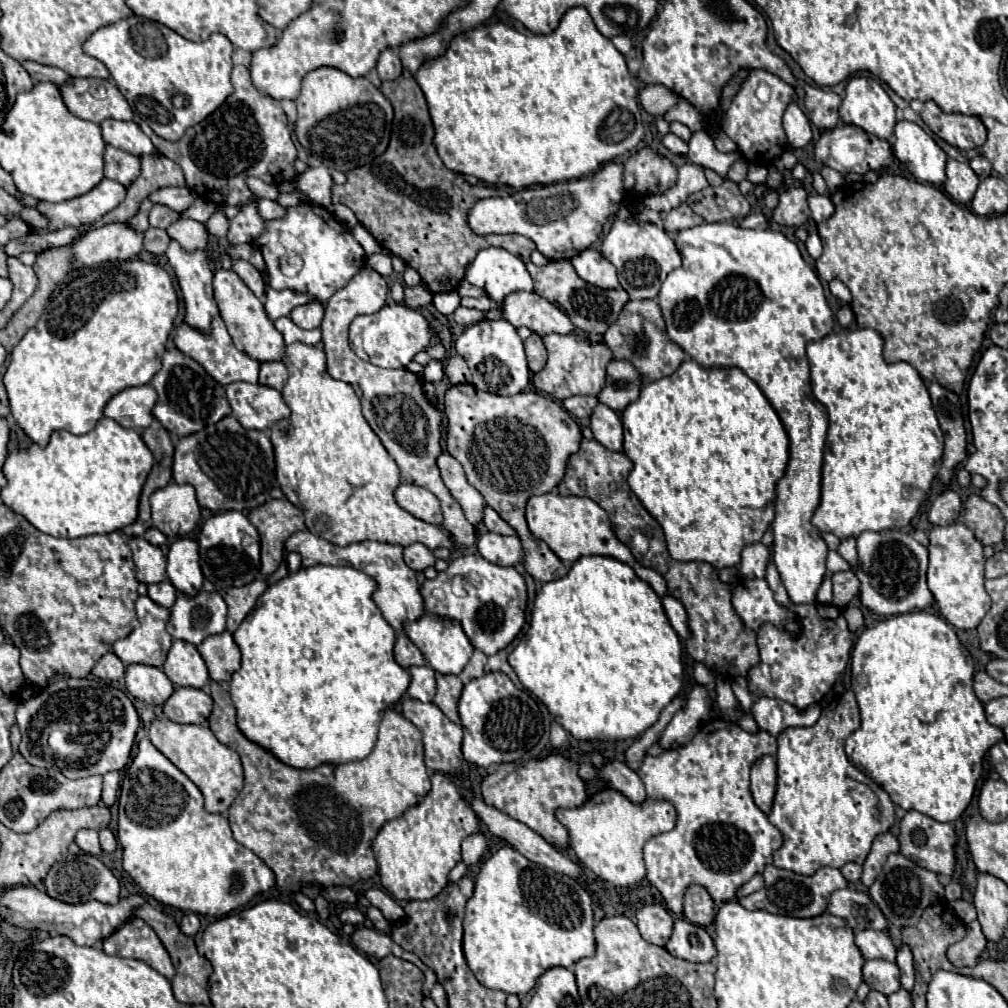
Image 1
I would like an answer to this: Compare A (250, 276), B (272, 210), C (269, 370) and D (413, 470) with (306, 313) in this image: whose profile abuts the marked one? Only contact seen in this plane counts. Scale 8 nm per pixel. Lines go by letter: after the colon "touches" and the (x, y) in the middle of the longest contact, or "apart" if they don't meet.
A: apart
B: apart
C: apart
D: touches (323, 316)

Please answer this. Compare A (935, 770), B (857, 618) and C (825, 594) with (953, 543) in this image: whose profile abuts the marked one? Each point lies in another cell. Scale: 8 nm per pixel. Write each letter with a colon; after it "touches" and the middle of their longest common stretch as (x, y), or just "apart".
A: touches (945, 620)
B: apart
C: apart

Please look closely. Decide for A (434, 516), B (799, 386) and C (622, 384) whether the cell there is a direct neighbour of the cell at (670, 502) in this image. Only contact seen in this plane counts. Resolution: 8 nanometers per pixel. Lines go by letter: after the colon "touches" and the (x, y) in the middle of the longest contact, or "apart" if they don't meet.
A: apart
B: touches (775, 412)
C: touches (633, 400)

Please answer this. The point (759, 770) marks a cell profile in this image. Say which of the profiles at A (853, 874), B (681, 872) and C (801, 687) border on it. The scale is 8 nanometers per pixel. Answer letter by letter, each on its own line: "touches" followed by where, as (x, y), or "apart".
A: apart
B: touches (749, 784)
C: apart

